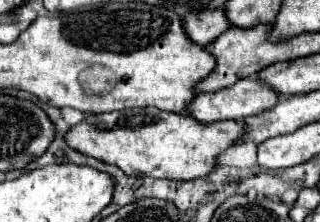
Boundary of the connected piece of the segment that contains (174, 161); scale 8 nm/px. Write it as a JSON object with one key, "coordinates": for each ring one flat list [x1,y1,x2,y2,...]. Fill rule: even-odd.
{"coordinates":[[142,107,142,109,122,109,122,111,102,113,102,115,88,115,84,121,70,127,64,139,70,149,82,155,94,157,98,161,116,165,126,175,188,181,188,179,196,179,210,173,216,167,214,163,216,157,224,149,228,149,238,135,242,135,242,121,218,121,218,123,206,125,206,123,198,123,196,119,190,119,190,115,158,111,156,107]]}

